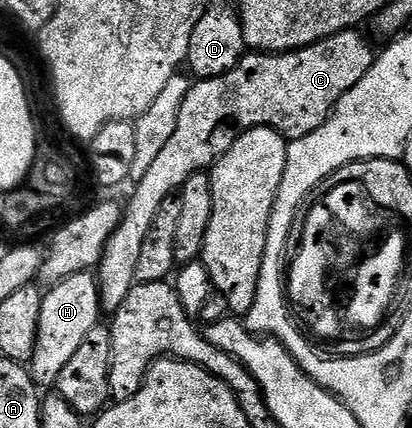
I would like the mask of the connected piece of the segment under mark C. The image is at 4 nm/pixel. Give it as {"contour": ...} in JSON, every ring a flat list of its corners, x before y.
{"contour":[[359,29,342,31,300,51,288,51,286,55,247,53,229,73,192,82,181,105,181,114,177,116,173,137,169,137,165,149,161,149,153,165,149,165,145,177,134,184,135,192,123,207,123,220,103,250,97,278,99,306,104,312,121,309,125,297,135,288,137,261,141,261,145,233,149,233,161,205,178,193,189,177,214,167,237,136,254,127,272,127,290,141,313,133,327,122,341,97,345,97,375,63,377,51,371,48,363,33]]}

